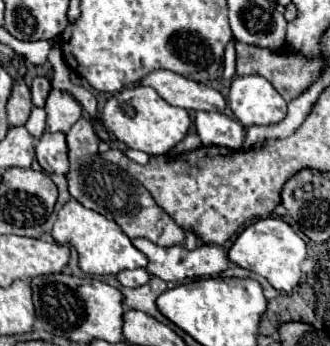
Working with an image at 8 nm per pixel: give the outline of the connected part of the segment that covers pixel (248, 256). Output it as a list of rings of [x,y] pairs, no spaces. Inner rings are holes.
[[[267,217],[251,223],[237,235],[237,239],[229,249],[229,259],[235,265],[265,277],[275,289],[287,293],[299,283],[301,263],[305,257],[307,257],[305,241],[291,229],[291,225],[287,225],[283,219],[277,217]]]

